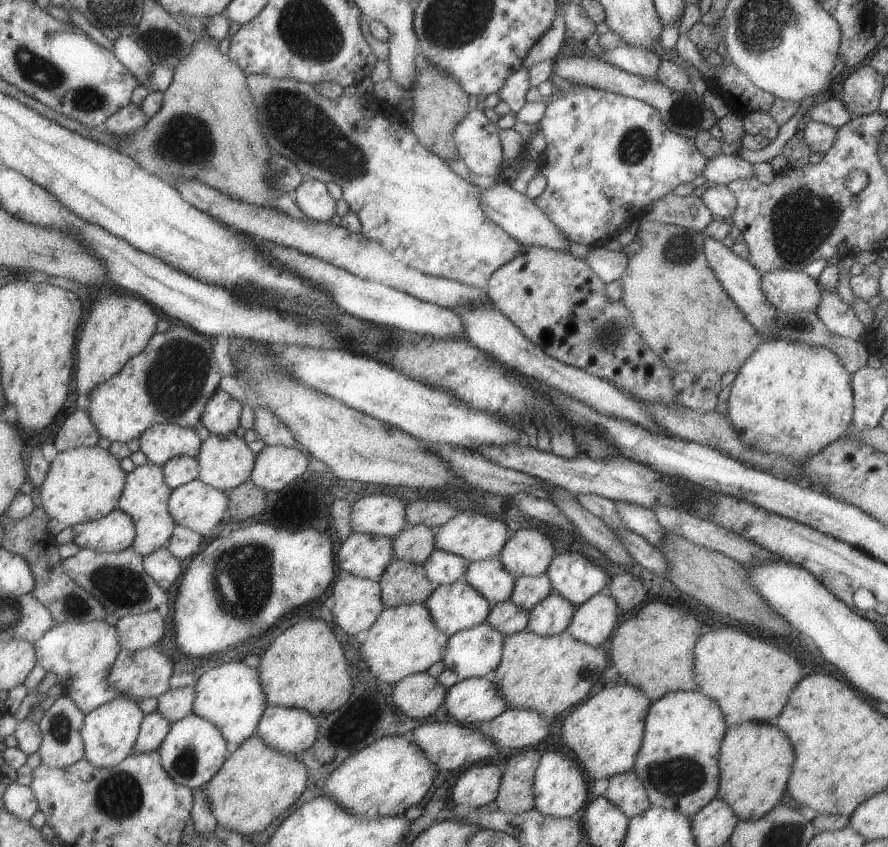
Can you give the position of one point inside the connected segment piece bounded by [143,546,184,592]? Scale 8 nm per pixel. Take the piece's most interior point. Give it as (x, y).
(162, 565)

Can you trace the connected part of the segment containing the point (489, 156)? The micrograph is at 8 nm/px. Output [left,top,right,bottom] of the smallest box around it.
[454,109,505,178]

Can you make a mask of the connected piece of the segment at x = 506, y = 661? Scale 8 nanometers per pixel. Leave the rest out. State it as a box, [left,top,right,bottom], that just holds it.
[491,629,609,720]

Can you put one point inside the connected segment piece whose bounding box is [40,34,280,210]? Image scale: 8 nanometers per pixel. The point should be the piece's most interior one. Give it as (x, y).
(206, 130)

